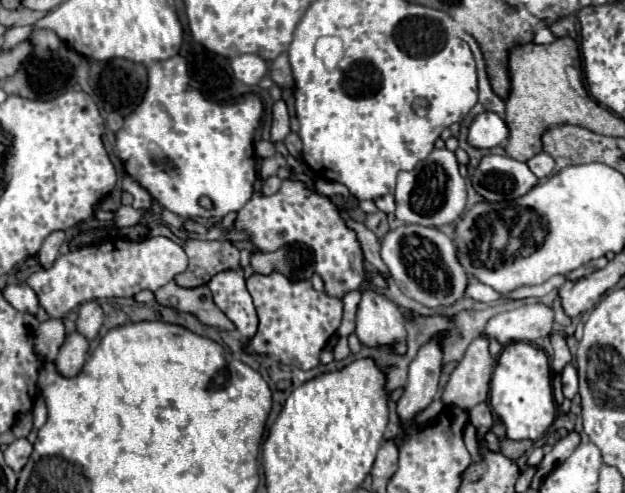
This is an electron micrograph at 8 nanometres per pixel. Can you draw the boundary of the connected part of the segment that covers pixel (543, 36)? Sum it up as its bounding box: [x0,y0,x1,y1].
[533,24,556,44]

